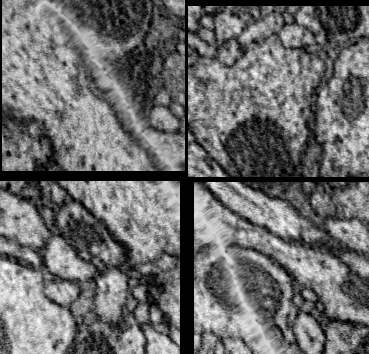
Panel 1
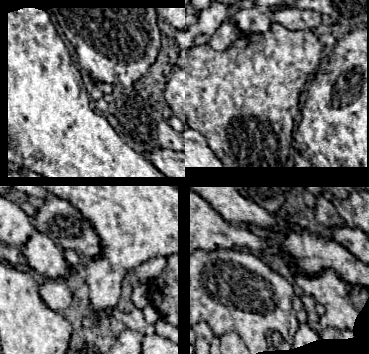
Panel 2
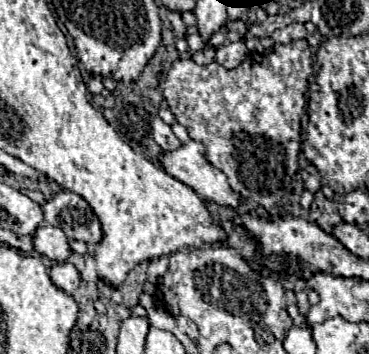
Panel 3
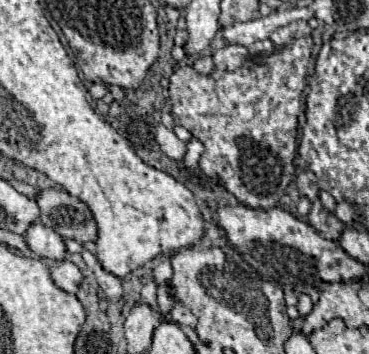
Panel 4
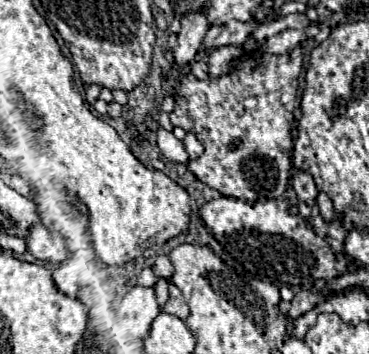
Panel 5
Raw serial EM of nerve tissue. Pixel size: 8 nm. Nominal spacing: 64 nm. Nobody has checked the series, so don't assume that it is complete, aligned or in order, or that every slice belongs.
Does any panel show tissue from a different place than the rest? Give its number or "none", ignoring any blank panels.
none

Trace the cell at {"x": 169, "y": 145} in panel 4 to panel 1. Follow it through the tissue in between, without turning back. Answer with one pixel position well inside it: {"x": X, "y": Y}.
{"x": 164, "y": 119}

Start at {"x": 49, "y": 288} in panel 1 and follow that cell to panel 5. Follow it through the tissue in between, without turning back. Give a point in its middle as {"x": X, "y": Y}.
{"x": 72, "y": 279}

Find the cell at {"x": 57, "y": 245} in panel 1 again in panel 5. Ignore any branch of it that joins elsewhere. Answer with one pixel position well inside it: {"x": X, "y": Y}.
{"x": 49, "y": 248}

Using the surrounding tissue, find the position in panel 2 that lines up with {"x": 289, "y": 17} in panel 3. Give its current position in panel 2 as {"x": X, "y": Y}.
{"x": 294, "y": 3}

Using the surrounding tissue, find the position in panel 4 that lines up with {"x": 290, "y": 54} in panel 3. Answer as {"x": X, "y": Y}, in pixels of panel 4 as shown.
{"x": 292, "y": 53}

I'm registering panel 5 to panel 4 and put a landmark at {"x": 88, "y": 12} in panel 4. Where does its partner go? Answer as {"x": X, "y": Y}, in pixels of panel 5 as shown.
{"x": 85, "y": 8}

